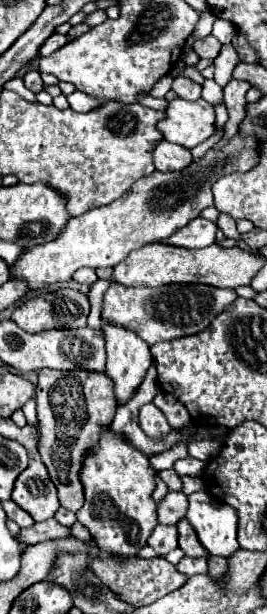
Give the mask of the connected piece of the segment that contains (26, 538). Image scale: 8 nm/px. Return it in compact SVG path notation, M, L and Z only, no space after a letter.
M49 518L45 522L35 522L31 528L25 528L21 530L19 538L25 542L25 544L39 544L39 542L45 542L45 540L53 540L53 538L65 538L69 536L71 530L65 528L63 524L57 524L55 518Z

